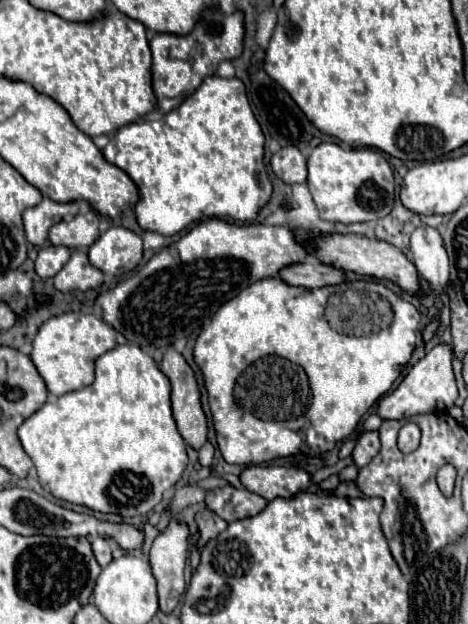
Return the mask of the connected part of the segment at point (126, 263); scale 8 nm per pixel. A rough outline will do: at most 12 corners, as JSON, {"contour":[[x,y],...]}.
{"contour":[[110,227],[88,251],[108,275],[124,275],[142,261],[142,239]]}

